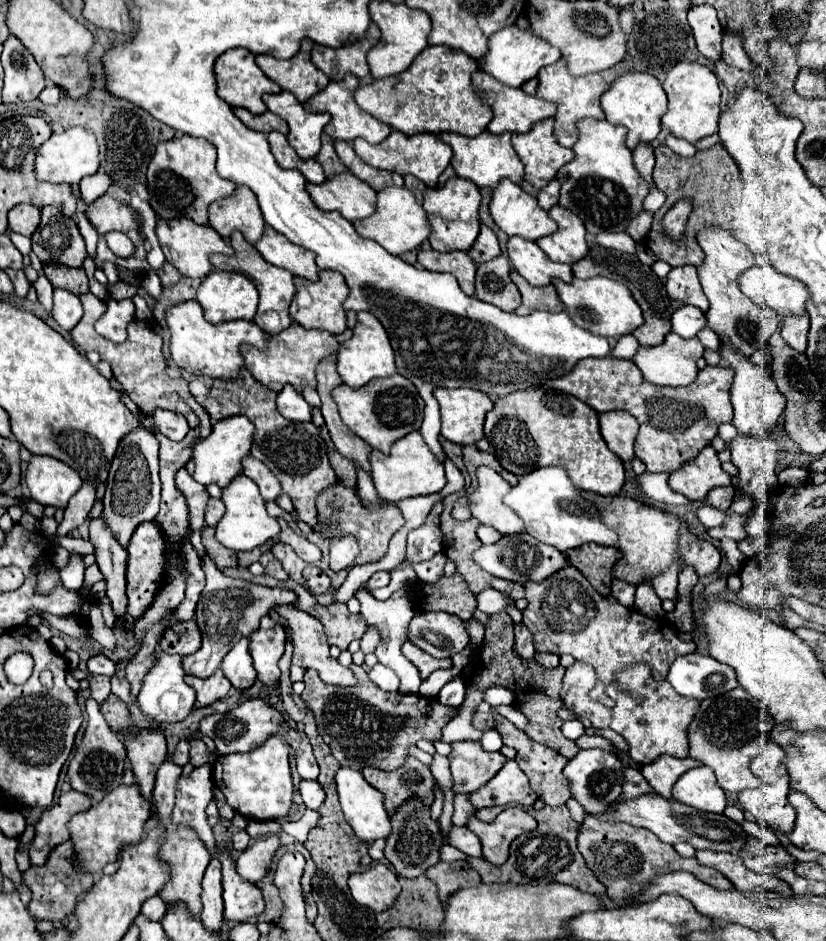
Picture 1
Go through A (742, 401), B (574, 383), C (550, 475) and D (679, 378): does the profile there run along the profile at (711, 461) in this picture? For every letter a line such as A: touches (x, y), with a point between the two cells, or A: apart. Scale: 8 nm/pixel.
A: apart
B: touches (691, 460)
C: apart
D: apart

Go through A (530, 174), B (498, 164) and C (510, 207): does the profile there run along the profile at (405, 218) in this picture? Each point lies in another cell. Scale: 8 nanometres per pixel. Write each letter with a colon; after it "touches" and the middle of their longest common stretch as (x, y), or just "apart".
A: apart
B: apart
C: apart

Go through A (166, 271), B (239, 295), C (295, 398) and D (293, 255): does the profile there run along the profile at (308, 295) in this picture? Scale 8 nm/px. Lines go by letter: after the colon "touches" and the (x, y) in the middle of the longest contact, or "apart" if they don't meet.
A: apart
B: apart
C: apart
D: touches (307, 279)

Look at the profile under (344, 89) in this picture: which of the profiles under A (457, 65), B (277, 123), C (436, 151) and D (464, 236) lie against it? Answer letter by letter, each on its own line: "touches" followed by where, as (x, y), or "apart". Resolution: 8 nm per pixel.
A: touches (368, 111)
B: apart
C: touches (370, 141)
D: apart

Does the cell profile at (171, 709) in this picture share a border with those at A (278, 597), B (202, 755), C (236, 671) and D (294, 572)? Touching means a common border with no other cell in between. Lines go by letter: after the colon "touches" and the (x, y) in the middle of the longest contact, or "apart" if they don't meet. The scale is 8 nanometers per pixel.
A: touches (181, 666)
B: apart
C: apart
D: apart

